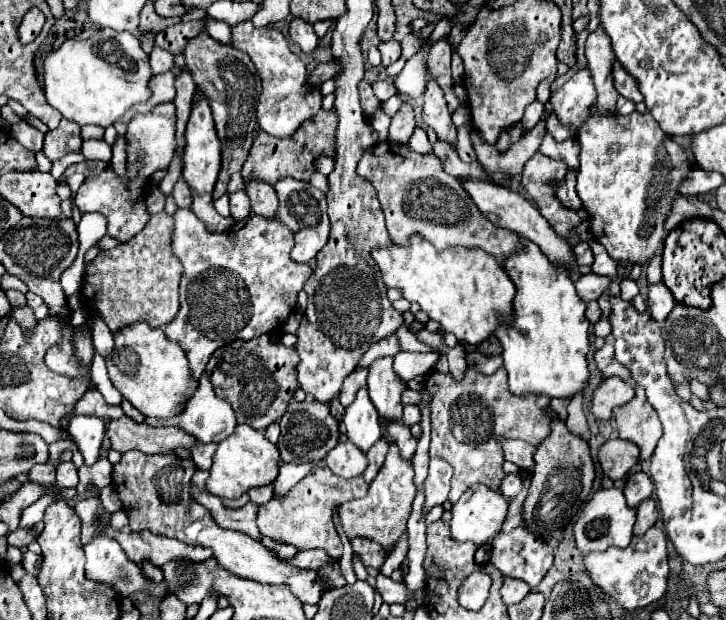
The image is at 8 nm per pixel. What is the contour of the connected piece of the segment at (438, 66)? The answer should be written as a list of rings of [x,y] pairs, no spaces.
[[[444,39],[434,41],[426,55],[426,71],[430,77],[434,77],[438,81],[440,89],[446,95],[448,107],[456,109],[460,103],[454,95],[454,79],[452,79],[452,71],[450,71],[450,59],[452,59],[452,49],[450,49],[448,41],[444,41]]]

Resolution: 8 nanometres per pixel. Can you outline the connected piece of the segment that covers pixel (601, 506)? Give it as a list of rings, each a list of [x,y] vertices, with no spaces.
[[[600,489],[596,491],[584,505],[574,525],[576,547],[588,555],[592,551],[606,551],[608,547],[628,547],[632,539],[632,527],[636,521],[636,511],[630,509],[624,501],[624,493],[620,489]]]

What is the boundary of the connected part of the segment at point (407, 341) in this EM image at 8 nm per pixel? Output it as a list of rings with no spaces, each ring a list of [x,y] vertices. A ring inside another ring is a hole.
[[[400,325],[394,335],[396,335],[398,341],[400,341],[400,351],[426,351],[426,353],[428,353],[428,351],[438,351],[436,347],[430,347],[430,345],[420,343],[420,341],[416,339],[416,335],[414,335],[406,325]]]

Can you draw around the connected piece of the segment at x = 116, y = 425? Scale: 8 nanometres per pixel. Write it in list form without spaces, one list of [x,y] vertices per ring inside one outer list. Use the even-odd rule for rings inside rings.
[[[120,417],[110,421],[108,425],[110,447],[126,453],[130,449],[138,449],[142,453],[166,453],[174,447],[192,449],[196,439],[184,429],[172,427],[150,427],[146,423],[136,423],[130,417]]]

